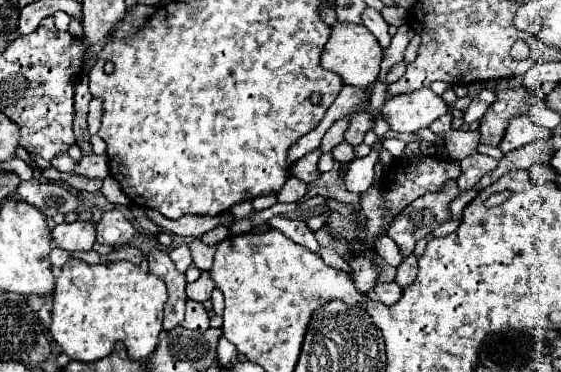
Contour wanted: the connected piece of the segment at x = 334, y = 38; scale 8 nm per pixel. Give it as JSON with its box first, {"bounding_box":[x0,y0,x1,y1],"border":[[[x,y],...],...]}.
{"bounding_box":[320,22,384,88],"border":[[[338,22],[336,26],[332,26],[330,40],[326,42],[326,46],[322,50],[320,66],[338,74],[344,84],[366,88],[378,78],[382,58],[384,58],[382,46],[376,42],[376,38],[372,38],[372,32],[366,30],[366,26],[362,26],[362,24],[340,24]]]}

